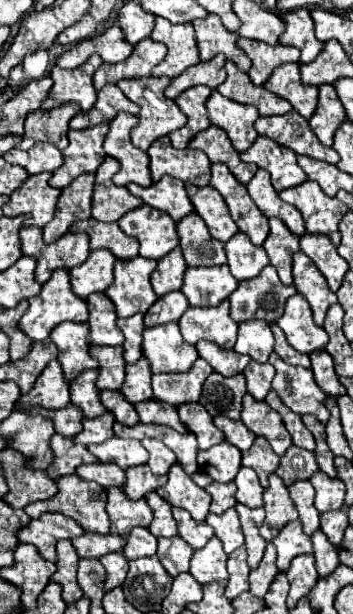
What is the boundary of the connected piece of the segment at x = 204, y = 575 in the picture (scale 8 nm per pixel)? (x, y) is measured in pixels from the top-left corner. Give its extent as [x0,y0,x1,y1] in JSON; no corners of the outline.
[190,537,228,583]

